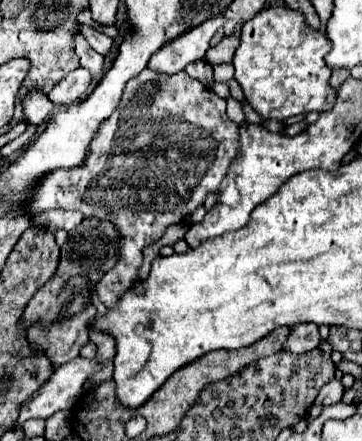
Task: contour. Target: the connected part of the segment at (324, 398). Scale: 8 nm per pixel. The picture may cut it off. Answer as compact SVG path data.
M332 380L332 382L328 382L328 384L320 390L320 394L318 394L318 398L316 398L316 404L332 406L332 404L336 404L336 402L342 400L342 394L344 394L342 382L340 382L340 380Z

